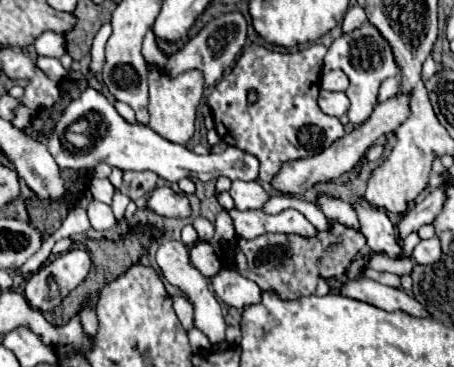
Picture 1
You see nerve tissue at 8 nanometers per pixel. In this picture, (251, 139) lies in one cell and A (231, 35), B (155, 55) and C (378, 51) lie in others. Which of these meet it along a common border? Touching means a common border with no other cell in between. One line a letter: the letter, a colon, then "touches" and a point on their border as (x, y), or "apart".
A: touches (228, 70)
B: apart
C: touches (323, 60)

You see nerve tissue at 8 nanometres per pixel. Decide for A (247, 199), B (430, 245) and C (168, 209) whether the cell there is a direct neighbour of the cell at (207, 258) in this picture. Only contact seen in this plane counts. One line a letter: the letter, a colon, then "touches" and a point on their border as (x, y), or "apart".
A: apart
B: apart
C: apart

